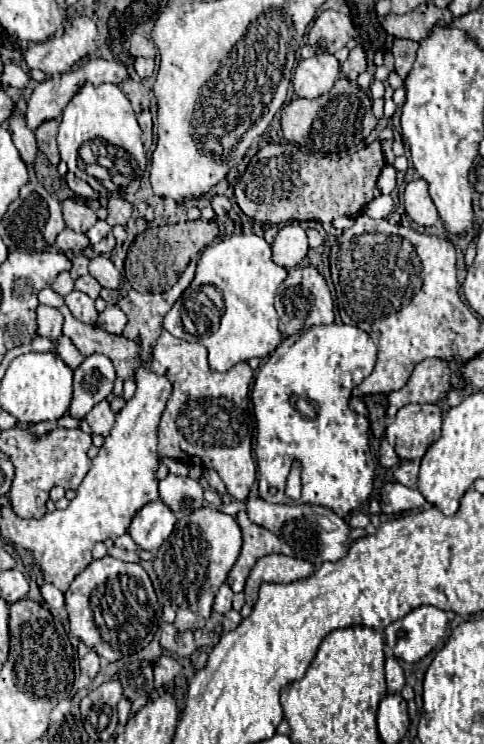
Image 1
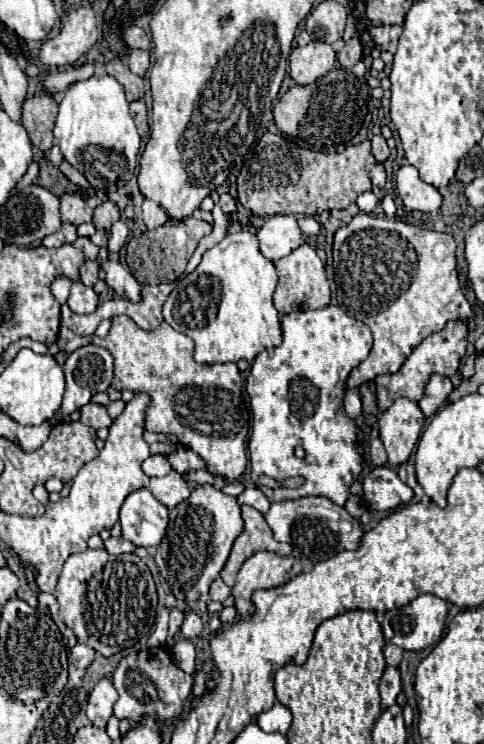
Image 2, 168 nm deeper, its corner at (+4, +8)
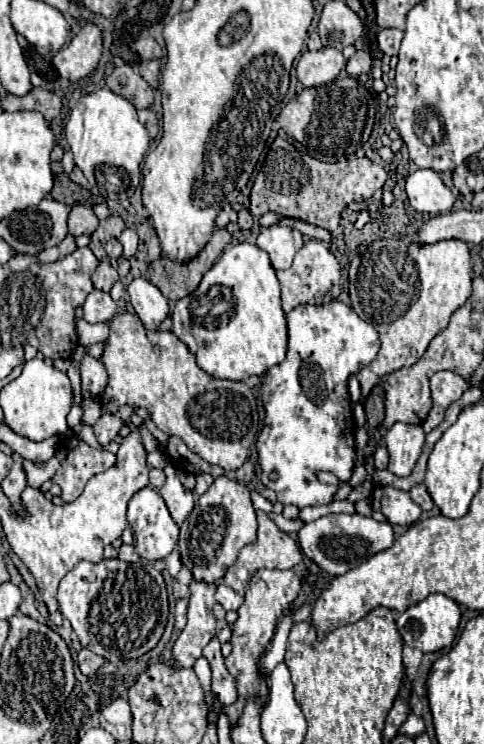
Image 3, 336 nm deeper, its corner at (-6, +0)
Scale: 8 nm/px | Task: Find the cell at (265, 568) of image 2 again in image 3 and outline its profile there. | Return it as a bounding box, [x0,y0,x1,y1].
[223,570,303,728]

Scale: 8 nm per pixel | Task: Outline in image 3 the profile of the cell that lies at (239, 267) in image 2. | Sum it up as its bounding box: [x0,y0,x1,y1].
[171,244,287,382]

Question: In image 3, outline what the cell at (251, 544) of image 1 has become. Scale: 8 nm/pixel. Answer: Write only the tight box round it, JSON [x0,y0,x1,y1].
[223,510,303,594]

